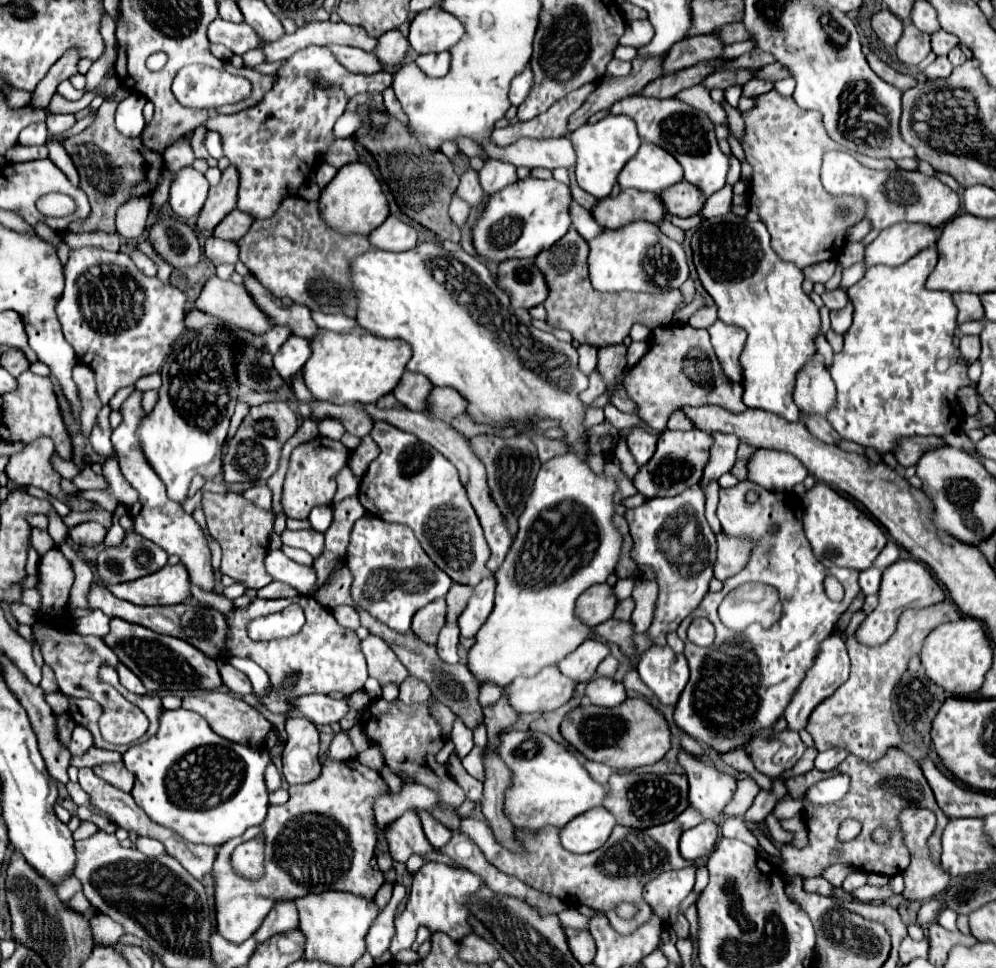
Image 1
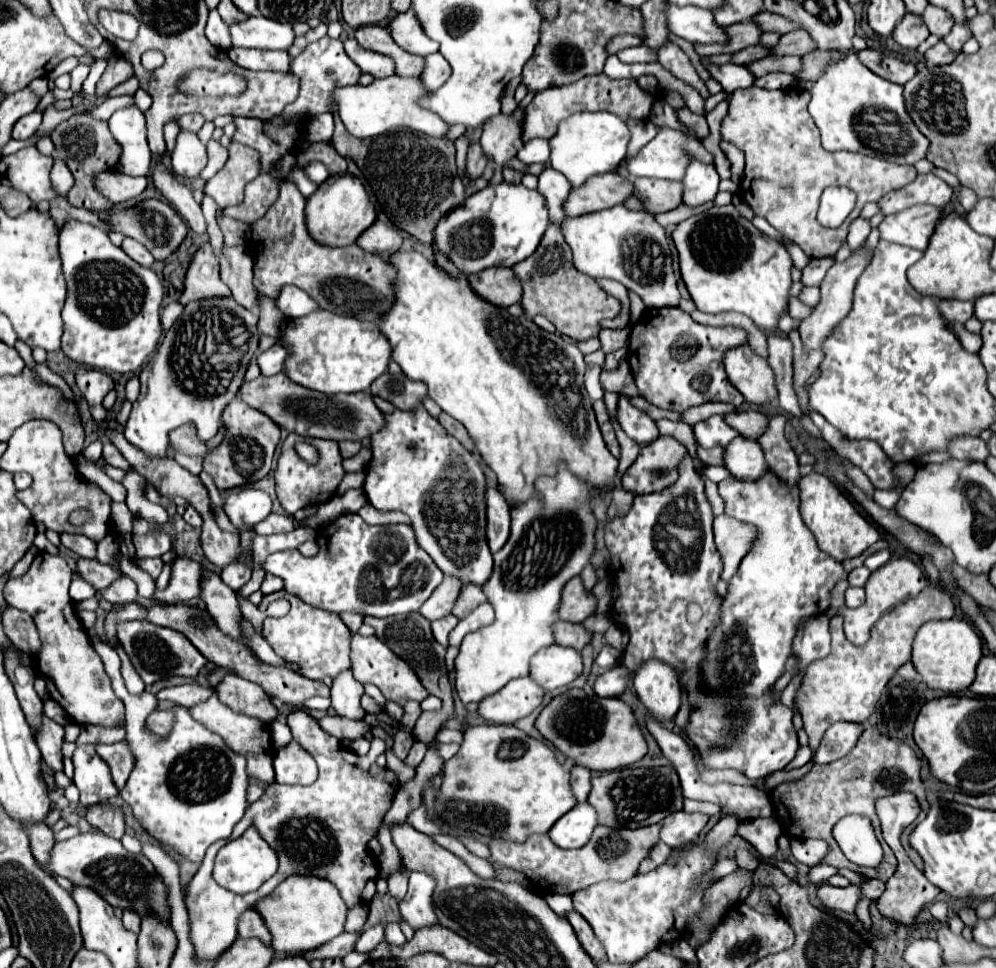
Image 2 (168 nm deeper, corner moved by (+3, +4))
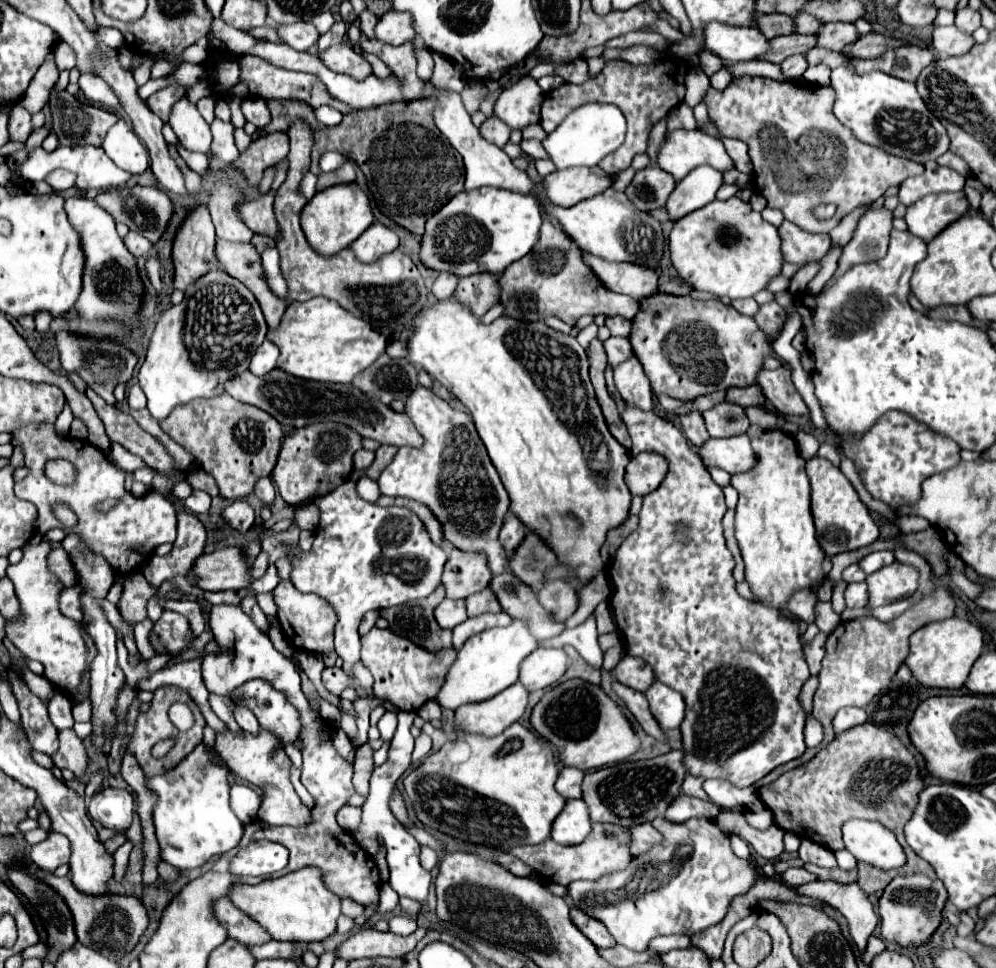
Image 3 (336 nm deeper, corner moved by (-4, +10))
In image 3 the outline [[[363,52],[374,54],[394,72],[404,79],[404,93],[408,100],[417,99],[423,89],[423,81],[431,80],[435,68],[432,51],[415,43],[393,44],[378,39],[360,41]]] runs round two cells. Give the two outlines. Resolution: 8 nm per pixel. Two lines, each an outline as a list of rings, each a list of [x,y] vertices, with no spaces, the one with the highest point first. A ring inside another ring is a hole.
[[[378,39],[360,41],[363,52],[374,54],[394,72],[395,76],[404,79],[404,93],[408,100],[417,99],[423,89],[423,80],[417,75],[415,49],[417,44],[406,43],[393,46]]]
[[[418,45],[415,49],[417,61],[417,75],[421,80],[431,80],[435,68],[435,62],[432,51],[425,46]]]

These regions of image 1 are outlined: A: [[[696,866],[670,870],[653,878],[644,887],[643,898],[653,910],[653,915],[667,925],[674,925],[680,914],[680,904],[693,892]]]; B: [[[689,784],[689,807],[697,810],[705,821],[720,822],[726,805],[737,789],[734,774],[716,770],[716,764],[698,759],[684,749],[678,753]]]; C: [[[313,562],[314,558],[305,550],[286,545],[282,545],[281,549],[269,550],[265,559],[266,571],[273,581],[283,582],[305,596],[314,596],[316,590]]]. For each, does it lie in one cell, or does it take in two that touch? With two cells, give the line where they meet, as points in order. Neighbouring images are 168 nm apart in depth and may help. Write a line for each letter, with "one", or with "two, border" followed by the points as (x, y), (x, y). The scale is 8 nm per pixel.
A: one
B: one
C: two, border (281, 548), (296, 562), (311, 566)

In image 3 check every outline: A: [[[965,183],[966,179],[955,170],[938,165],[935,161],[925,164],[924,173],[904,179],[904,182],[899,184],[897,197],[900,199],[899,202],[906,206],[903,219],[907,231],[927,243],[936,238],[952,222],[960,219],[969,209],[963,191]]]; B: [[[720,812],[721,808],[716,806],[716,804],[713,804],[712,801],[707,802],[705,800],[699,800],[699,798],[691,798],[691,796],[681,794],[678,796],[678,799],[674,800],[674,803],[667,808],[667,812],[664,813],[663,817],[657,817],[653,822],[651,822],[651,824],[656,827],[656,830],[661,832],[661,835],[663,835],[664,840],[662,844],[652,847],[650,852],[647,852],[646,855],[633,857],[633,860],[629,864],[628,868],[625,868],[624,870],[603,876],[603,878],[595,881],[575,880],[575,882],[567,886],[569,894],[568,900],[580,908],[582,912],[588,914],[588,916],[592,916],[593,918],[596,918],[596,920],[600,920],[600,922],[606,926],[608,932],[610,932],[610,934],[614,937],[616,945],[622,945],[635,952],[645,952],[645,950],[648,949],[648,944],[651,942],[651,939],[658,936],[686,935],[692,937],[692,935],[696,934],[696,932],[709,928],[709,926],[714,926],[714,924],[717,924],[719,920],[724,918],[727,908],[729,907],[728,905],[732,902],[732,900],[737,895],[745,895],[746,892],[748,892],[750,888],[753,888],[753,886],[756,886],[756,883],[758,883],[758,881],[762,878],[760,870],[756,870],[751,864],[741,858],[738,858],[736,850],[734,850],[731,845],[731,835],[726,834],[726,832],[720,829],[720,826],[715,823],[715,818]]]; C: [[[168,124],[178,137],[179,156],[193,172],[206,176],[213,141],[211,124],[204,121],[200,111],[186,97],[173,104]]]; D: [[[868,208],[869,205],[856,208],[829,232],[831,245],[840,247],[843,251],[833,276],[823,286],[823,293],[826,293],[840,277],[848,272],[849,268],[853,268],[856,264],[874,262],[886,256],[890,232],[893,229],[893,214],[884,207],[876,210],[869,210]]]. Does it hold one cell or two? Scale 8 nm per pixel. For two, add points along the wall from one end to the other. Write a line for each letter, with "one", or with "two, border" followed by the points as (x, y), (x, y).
A: two, border (962, 191), (928, 193), (906, 207)
B: two, border (662, 817), (673, 823), (681, 823), (690, 818), (714, 820)
C: two, border (178, 143), (190, 151), (209, 155)
D: two, border (867, 208), (860, 216), (850, 239), (842, 248)

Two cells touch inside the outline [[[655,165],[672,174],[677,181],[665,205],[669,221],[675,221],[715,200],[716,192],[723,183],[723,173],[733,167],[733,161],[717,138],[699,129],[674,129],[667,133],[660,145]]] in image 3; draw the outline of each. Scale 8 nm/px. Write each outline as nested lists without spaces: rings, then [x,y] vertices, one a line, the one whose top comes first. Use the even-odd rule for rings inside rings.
[[[674,129],[667,133],[657,152],[655,165],[682,180],[694,168],[707,164],[724,173],[733,167],[733,161],[723,143],[699,129]]]
[[[704,164],[691,170],[682,180],[677,181],[674,191],[666,201],[669,221],[683,218],[715,200],[722,183],[723,173],[717,171],[717,168]]]

